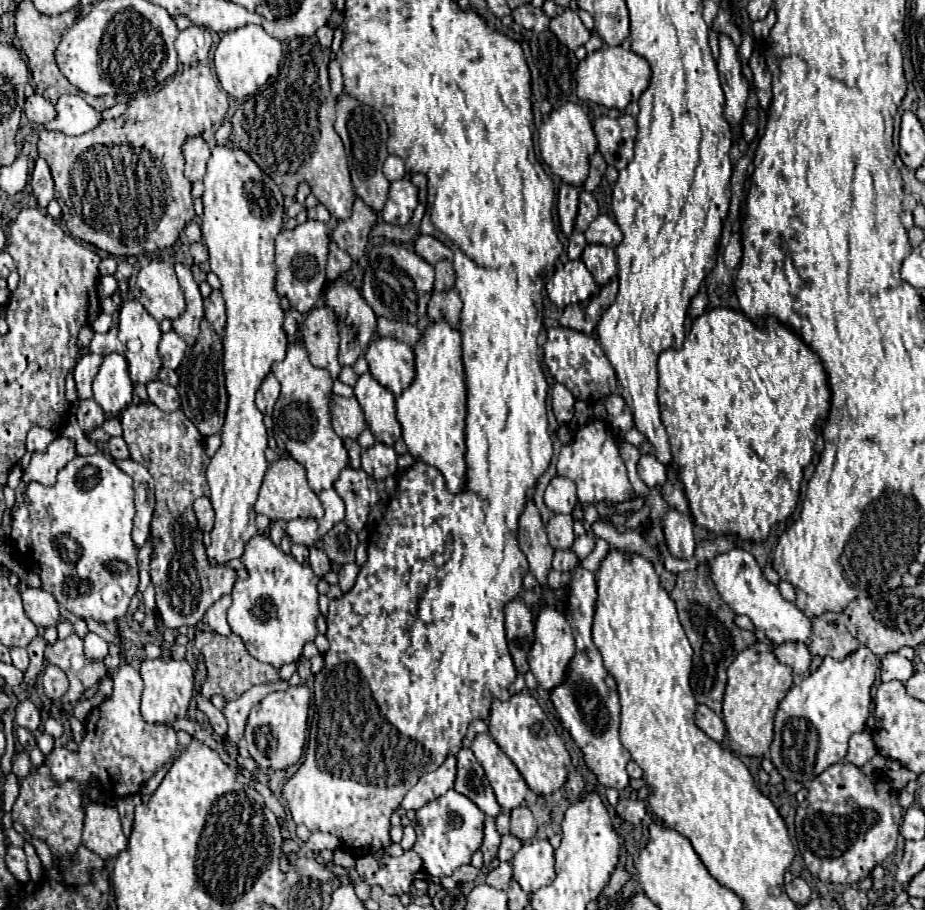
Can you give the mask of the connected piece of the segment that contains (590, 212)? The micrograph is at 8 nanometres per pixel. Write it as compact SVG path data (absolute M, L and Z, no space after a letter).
M586 190L580 192L580 204L578 204L578 216L576 216L576 230L584 232L588 224L598 216L598 204L594 196Z

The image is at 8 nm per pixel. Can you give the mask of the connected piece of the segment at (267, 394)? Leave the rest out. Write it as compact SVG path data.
M270 372L270 374L264 378L264 382L262 382L262 386L260 386L258 394L256 394L256 408L258 408L264 416L270 416L278 394L280 394L280 384L278 384L278 380L274 378L274 374Z

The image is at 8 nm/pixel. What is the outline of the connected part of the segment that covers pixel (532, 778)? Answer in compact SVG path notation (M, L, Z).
M518 692L510 700L492 700L490 708L490 736L502 748L502 752L514 762L524 776L530 790L536 794L552 794L558 790L568 776L570 754L564 748L562 738L556 734L550 720L528 692Z

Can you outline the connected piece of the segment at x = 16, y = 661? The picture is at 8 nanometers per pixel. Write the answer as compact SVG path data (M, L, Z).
M12 648L10 654L12 654L12 664L14 664L18 670L26 672L26 668L28 668L28 654L26 654L26 650L24 650L24 648Z

